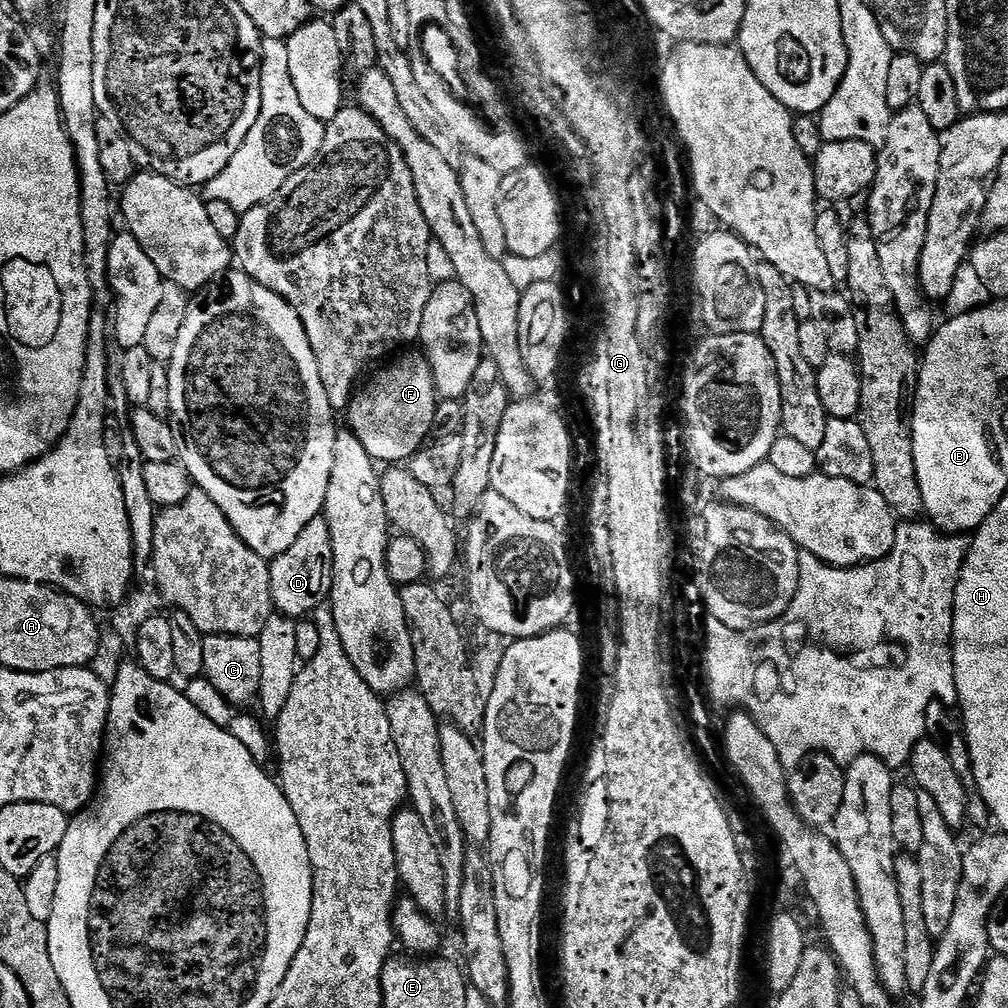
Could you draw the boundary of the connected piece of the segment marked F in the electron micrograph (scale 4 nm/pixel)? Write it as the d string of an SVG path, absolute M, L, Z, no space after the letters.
M422 354L403 356L385 363L371 377L373 380L369 379L353 395L352 402L346 409L347 427L357 436L358 441L362 442L366 453L376 462L411 460L424 447L429 439L428 431L436 420L438 393L434 374L430 370L430 362Z

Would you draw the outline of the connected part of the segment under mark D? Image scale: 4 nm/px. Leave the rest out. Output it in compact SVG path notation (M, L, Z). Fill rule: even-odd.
M323 515L316 516L298 534L294 546L270 564L270 590L275 611L291 618L308 618L329 599L334 570L334 549L330 526Z

